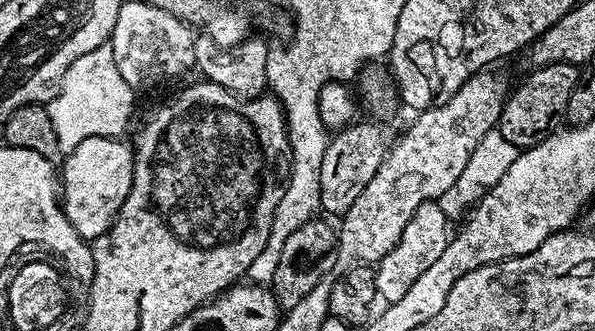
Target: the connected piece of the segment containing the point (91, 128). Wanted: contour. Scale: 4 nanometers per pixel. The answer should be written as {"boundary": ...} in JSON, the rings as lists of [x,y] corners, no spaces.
{"boundary":[[[105,43],[86,51],[86,55],[70,63],[70,71],[60,84],[55,97],[47,102],[50,123],[54,123],[54,135],[58,135],[58,147],[61,154],[67,155],[86,139],[95,137],[120,137],[132,117],[132,108],[136,105],[137,90],[122,79],[118,63],[114,63],[114,51],[111,44]]]}

